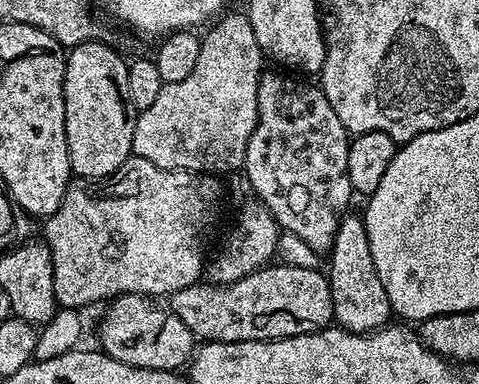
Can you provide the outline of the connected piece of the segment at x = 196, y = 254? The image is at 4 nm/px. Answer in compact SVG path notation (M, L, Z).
M131 155L126 162L122 162L122 166L118 166L116 173L112 176L107 176L104 180L93 182L80 178L75 182L69 183L66 194L62 198L62 206L58 206L56 213L43 221L44 236L42 235L42 240L43 243L48 245L48 253L52 255L54 294L56 295L57 305L60 308L84 310L87 304L96 304L99 300L111 302L117 296L127 296L129 294L133 296L147 296L149 298L163 296L164 298L173 292L185 290L192 284L197 283L206 268L206 255L204 256L204 244L200 241L200 235L211 226L212 219L216 216L216 207L220 204L220 184L216 180L219 179L215 175L203 172L171 172L170 170L162 170L158 166L154 166L154 162L146 162L146 158L138 158Z

